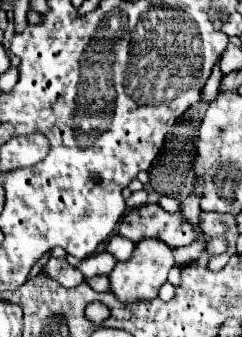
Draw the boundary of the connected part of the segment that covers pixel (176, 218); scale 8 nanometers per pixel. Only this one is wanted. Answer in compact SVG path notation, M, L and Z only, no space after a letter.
M144 204L140 208L134 208L126 212L120 226L120 236L140 242L144 238L156 238L164 240L170 248L188 246L198 240L198 234L194 226L184 218L182 212L166 212L160 204Z

